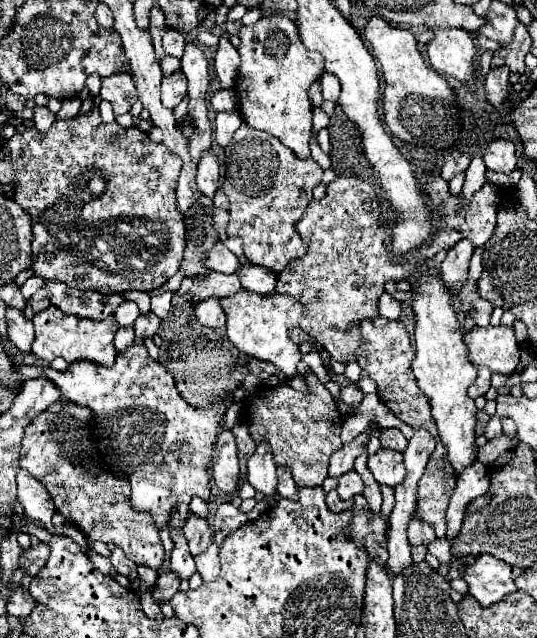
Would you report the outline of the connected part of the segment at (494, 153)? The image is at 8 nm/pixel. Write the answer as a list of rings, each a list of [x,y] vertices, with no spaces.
[[[492,140],[484,154],[486,168],[492,172],[512,174],[516,170],[516,148],[510,140]]]

